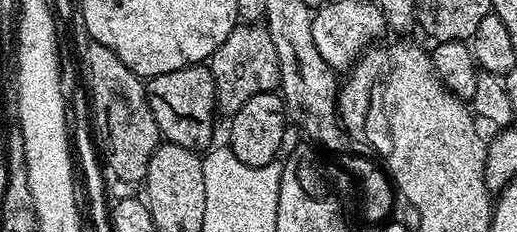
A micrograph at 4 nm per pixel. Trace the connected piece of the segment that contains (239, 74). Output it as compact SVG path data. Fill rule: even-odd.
M238 25L215 49L213 58L208 60L209 72L213 74L217 90L217 111L232 117L251 97L259 93L277 91L280 84L279 56L275 44L271 41L271 33L265 25Z

